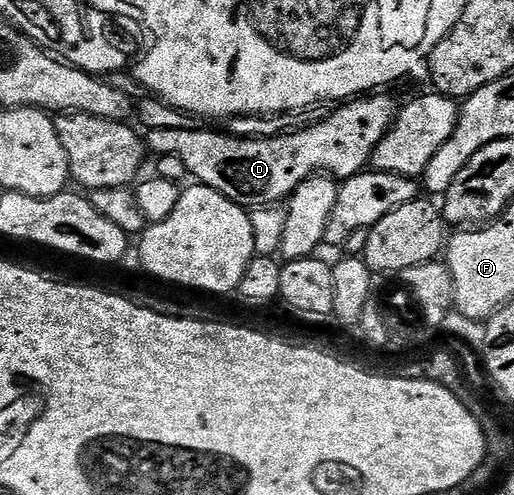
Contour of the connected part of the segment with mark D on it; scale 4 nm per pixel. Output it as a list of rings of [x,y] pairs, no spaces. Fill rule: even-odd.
[[[368,93],[341,102],[337,106],[340,108],[325,119],[269,139],[239,139],[223,130],[158,129],[147,132],[146,147],[156,157],[179,157],[197,184],[222,193],[239,207],[259,209],[280,205],[314,174],[327,173],[343,181],[371,164],[374,149],[391,129],[398,110],[398,103],[384,94],[388,93]]]

